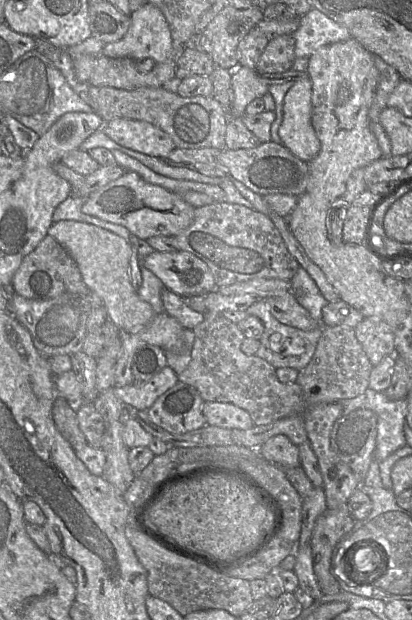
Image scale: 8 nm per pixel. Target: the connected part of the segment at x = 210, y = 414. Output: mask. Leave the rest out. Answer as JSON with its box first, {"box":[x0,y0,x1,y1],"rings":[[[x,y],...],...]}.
{"box":[203,401,254,430],"rings":[[[205,401],[203,414],[208,425],[239,430],[250,429],[254,426],[250,414],[231,403]]]}

